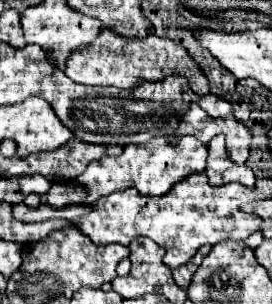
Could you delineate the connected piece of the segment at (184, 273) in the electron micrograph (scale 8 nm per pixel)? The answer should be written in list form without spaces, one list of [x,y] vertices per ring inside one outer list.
[[[205,244],[205,246],[199,248],[199,252],[195,254],[195,258],[191,258],[191,262],[187,262],[187,264],[183,264],[181,268],[175,268],[175,270],[173,270],[173,278],[175,278],[175,282],[177,282],[181,288],[189,288],[195,270],[201,266],[203,258],[205,258],[209,252],[211,252],[211,244]]]

